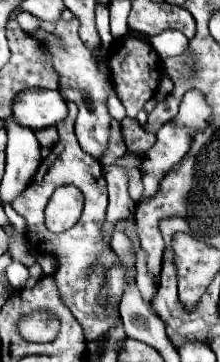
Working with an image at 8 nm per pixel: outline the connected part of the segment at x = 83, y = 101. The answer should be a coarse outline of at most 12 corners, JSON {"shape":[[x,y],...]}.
{"shape":[[56,23],[48,53],[60,91],[78,107],[76,137],[94,159],[108,149],[110,79],[78,37]]}

